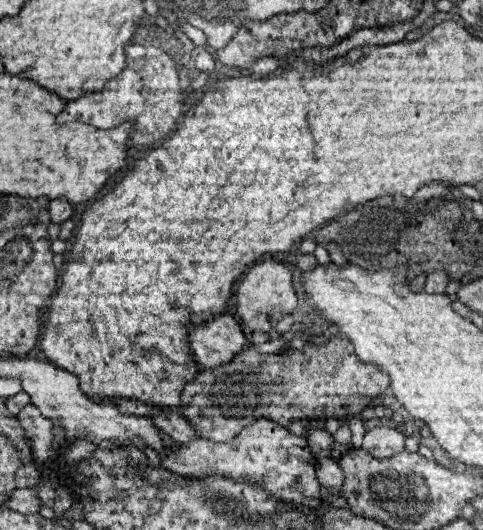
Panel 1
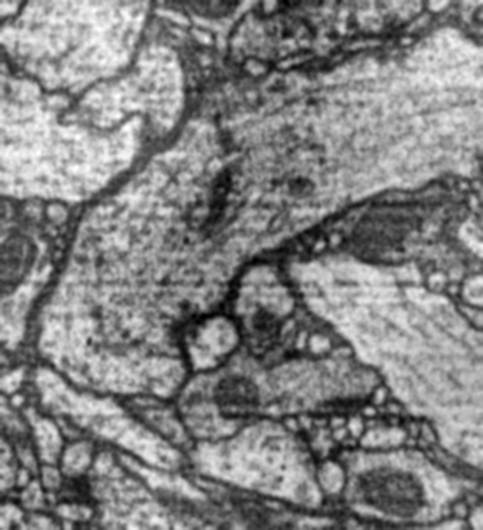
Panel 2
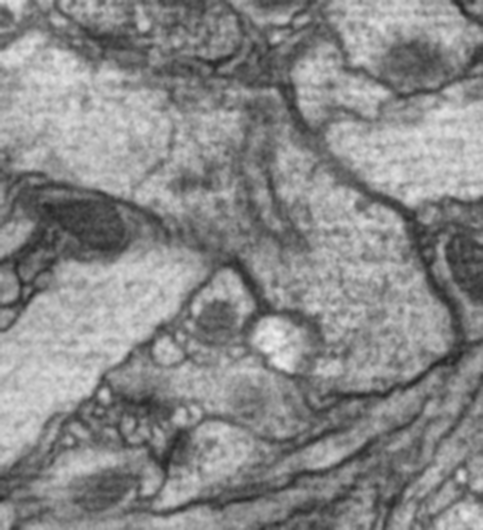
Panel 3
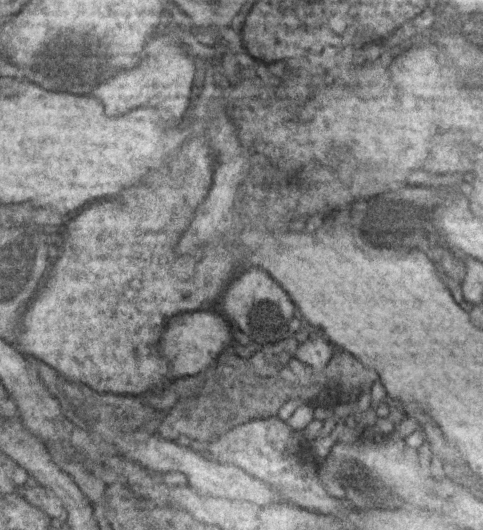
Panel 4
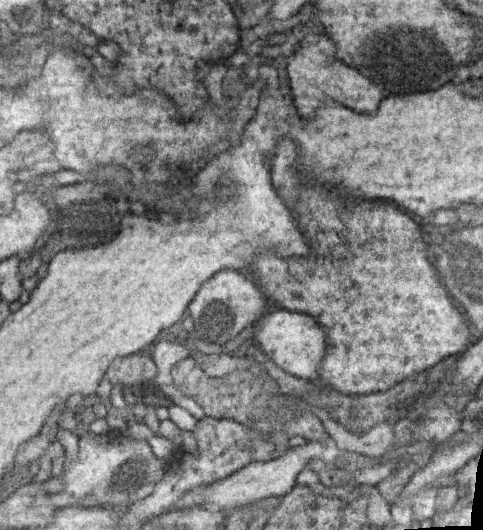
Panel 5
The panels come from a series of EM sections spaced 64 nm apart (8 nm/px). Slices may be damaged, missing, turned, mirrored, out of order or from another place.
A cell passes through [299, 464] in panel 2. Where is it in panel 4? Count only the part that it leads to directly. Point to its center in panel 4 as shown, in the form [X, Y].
[265, 450]

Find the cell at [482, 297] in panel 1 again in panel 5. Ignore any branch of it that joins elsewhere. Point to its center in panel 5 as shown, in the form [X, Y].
[7, 273]

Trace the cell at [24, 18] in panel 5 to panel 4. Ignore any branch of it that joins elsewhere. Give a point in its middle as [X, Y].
[475, 0]

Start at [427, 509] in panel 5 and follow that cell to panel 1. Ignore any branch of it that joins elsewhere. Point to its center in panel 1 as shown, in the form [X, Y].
[23, 500]

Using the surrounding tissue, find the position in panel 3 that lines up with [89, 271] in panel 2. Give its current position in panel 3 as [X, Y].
[393, 271]

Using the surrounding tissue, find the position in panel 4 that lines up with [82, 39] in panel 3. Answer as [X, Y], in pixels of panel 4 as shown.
[400, 39]

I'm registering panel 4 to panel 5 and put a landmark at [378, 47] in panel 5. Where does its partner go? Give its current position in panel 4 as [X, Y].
[104, 47]

